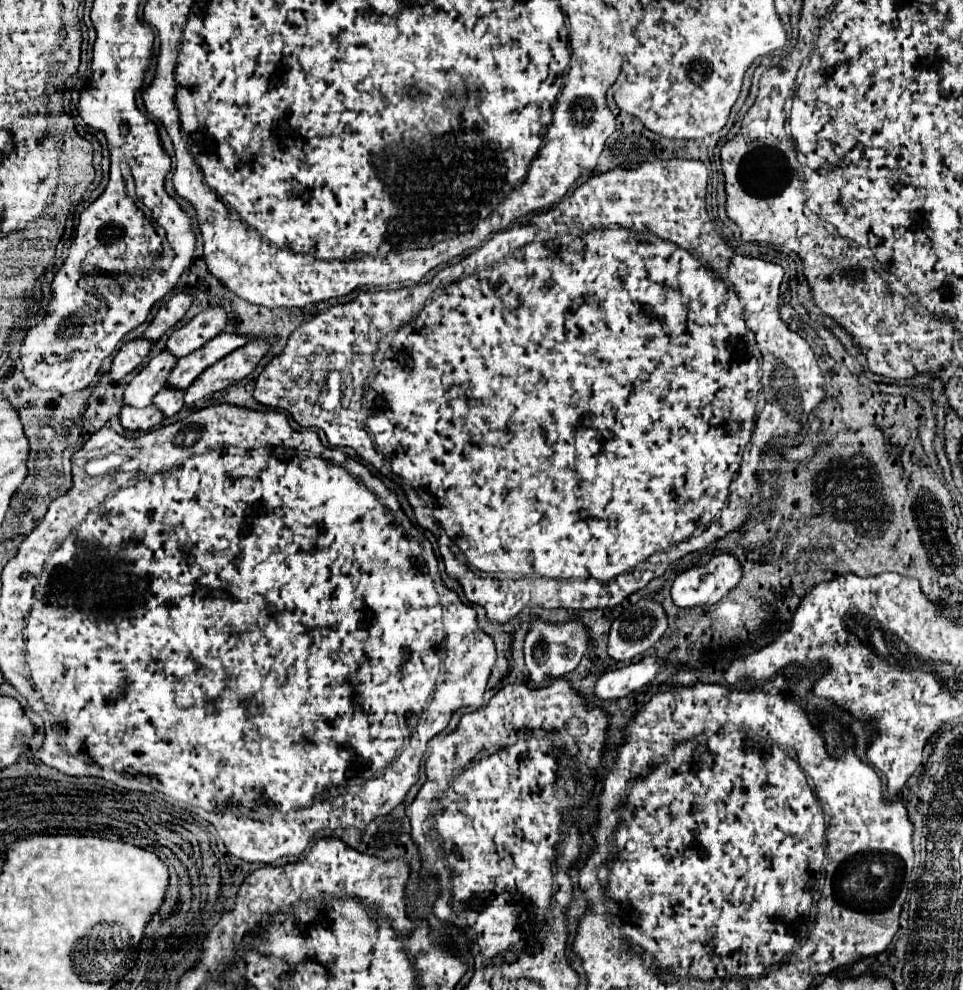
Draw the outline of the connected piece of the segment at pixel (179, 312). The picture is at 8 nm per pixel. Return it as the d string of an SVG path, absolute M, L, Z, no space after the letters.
M187 291L173 293L169 299L165 299L161 303L155 319L151 321L151 325L147 327L143 337L155 343L167 329L171 329L175 323L179 323L183 319L183 315L187 313L189 305L191 305L191 295Z

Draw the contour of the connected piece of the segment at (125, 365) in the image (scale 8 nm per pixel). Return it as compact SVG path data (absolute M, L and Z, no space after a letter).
M143 337L127 341L119 353L115 355L113 367L111 367L111 379L117 383L121 381L125 375L129 375L135 367L139 367L143 363L143 359L151 353L151 345L149 341L145 341Z

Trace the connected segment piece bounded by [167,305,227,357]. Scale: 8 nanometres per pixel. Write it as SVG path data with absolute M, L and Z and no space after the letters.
M219 305L207 307L169 335L167 351L171 351L175 357L189 355L193 349L203 347L211 337L221 333L225 325L227 325L225 309Z

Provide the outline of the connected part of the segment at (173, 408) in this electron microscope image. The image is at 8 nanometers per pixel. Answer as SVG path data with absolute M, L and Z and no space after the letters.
M163 387L155 397L153 397L153 403L163 411L165 417L173 417L177 411L183 409L183 397L185 397L185 391L181 389L169 389L169 387Z

